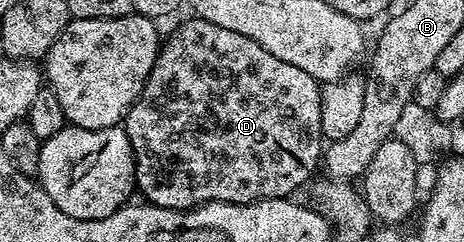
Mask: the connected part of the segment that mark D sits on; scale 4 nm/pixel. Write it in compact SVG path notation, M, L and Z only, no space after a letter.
M201 19L193 20L184 22L167 41L165 38L161 42L158 58L144 83L142 93L124 118L124 128L134 152L134 184L137 192L142 192L149 204L165 209L193 209L195 205L209 201L247 205L253 201L266 201L269 197L289 198L306 180L309 182L315 176L314 168L317 165L319 168L324 157L324 138L320 127L322 85L315 77L308 75L308 71L300 71L300 67L292 67L292 63L284 63L284 59L276 59L276 55L264 51L260 43L244 35L236 35L236 31L228 31L228 27L216 27L216 23Z

